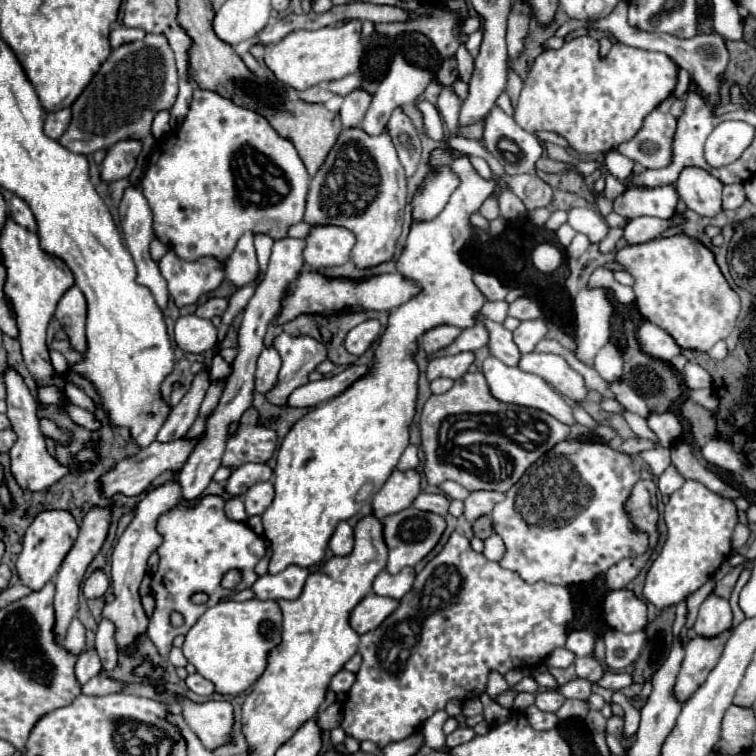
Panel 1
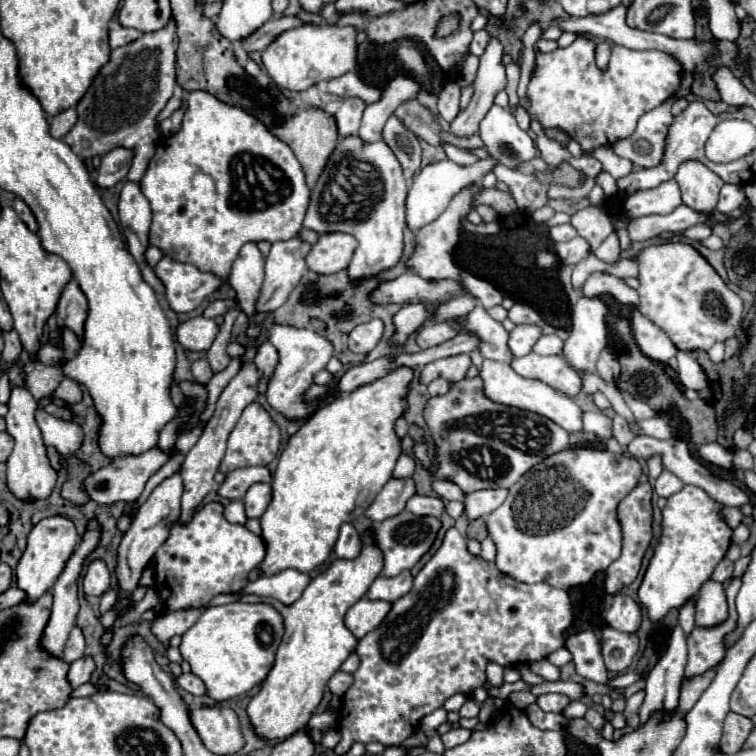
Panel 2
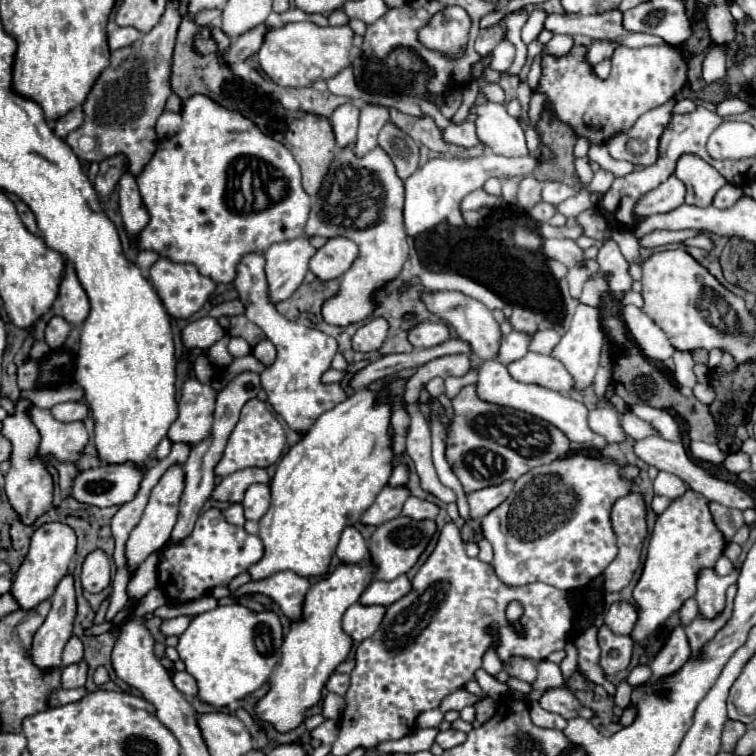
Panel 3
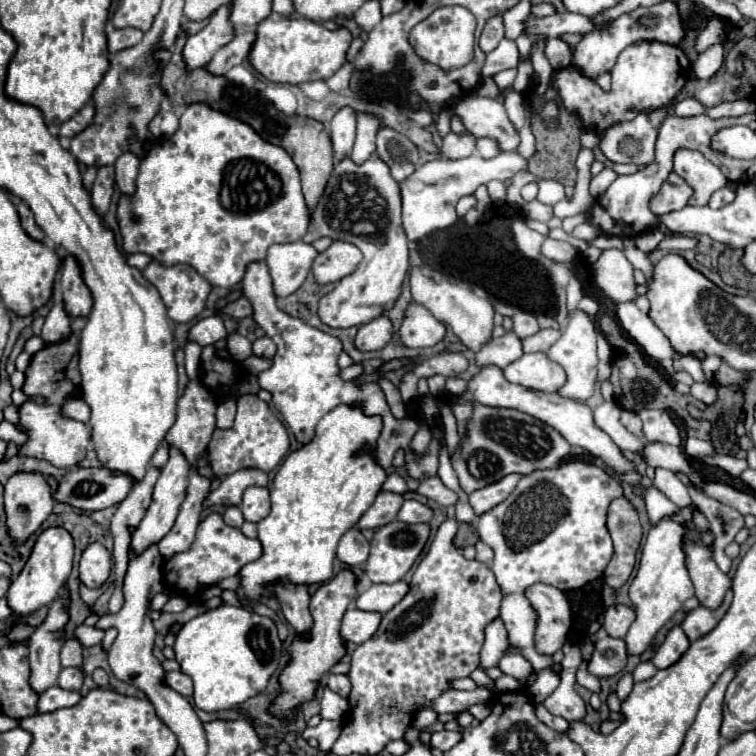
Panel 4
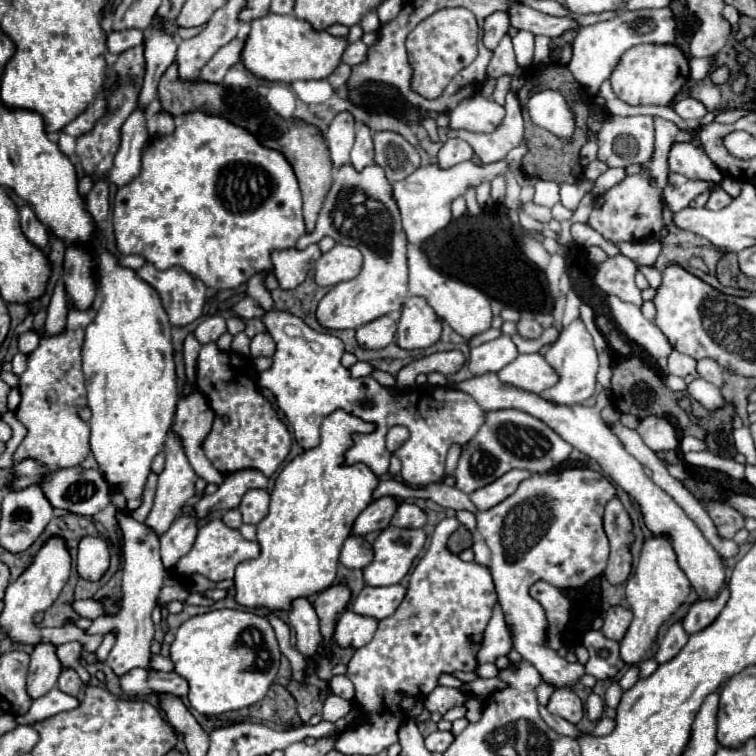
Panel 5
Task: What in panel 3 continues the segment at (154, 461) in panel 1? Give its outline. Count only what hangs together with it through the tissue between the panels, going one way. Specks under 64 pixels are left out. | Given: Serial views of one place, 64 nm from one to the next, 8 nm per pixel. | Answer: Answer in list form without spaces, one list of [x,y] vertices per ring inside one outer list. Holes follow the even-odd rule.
[[[102,464],[100,468],[90,468],[82,470],[76,474],[70,496],[88,506],[120,506],[124,502],[130,502],[138,486],[142,482],[146,466],[134,468],[132,464],[120,464],[120,466],[110,466]]]

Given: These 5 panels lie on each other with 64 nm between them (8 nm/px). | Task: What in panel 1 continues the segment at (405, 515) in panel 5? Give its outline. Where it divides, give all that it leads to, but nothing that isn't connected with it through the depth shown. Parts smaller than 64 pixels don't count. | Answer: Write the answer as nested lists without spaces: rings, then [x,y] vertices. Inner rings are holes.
[[[420,492],[416,496],[416,500],[412,502],[412,506],[416,510],[422,512],[434,512],[438,516],[446,516],[448,514],[448,498],[444,494],[428,494],[428,492]]]

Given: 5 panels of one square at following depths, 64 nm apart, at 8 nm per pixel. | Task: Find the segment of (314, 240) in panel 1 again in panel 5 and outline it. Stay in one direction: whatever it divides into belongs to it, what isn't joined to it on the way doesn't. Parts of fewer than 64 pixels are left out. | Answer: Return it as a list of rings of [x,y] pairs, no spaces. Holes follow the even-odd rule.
[[[336,244],[330,252],[314,262],[314,278],[318,286],[334,286],[352,280],[360,274],[362,254],[358,248]]]

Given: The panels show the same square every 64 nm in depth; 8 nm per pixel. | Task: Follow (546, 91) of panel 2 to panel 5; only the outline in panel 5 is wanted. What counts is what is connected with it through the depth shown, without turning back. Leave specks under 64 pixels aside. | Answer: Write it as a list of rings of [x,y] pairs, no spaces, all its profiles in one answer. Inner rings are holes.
[[[640,44],[630,48],[610,76],[614,94],[630,106],[668,106],[690,76],[688,60],[676,46]]]

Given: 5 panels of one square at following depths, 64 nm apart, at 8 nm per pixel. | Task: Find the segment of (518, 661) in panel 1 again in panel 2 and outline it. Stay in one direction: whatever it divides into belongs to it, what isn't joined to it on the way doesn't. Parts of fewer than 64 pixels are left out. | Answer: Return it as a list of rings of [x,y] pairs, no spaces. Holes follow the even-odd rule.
[[[456,528],[444,534],[442,546],[416,574],[414,584],[422,584],[422,590],[412,588],[406,596],[398,598],[382,626],[366,634],[356,646],[360,666],[352,674],[354,682],[342,698],[338,722],[340,736],[346,736],[346,752],[354,742],[400,744],[416,732],[418,722],[426,714],[442,708],[446,698],[458,692],[472,696],[472,690],[486,682],[486,664],[490,660],[500,666],[514,666],[548,658],[548,654],[564,646],[564,632],[572,624],[572,606],[564,590],[544,582],[530,586],[502,576],[494,568],[494,562],[486,562],[468,552],[466,538]]]

